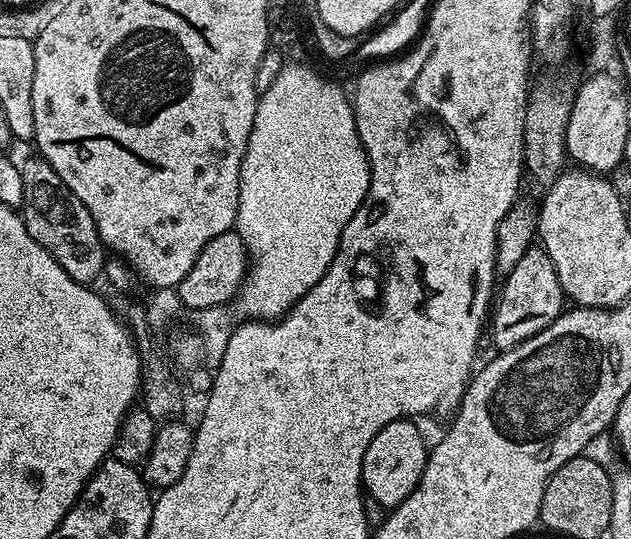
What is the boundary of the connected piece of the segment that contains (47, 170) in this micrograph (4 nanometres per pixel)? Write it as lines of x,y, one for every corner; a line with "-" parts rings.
33,158
21,160
20,163
24,181
20,214
24,225
31,237
44,249
48,249
52,257
56,257
56,265
60,265
60,269
64,269
72,281
93,284
93,279
103,274
108,251
102,246
102,238
92,221
92,213
88,213
84,201
80,201
80,197
76,197
76,193
72,193
64,181
60,181
56,169
52,169
46,159

